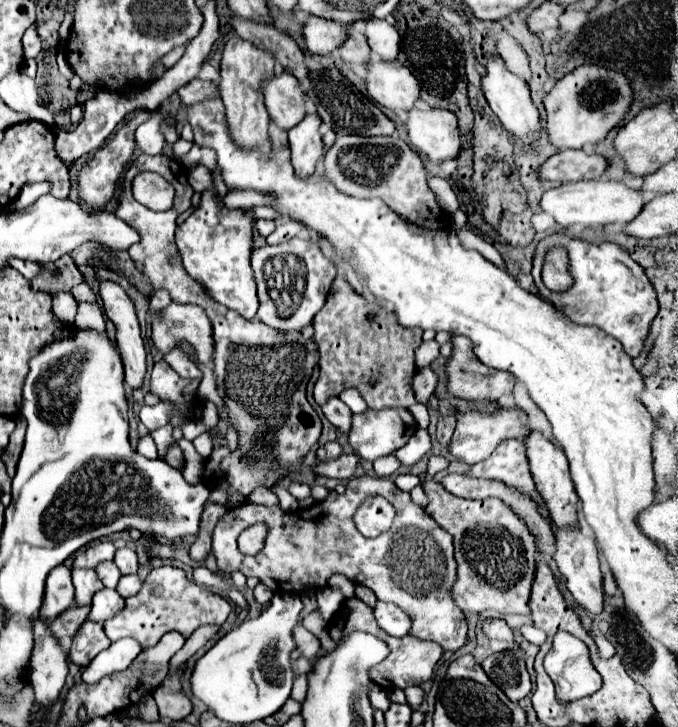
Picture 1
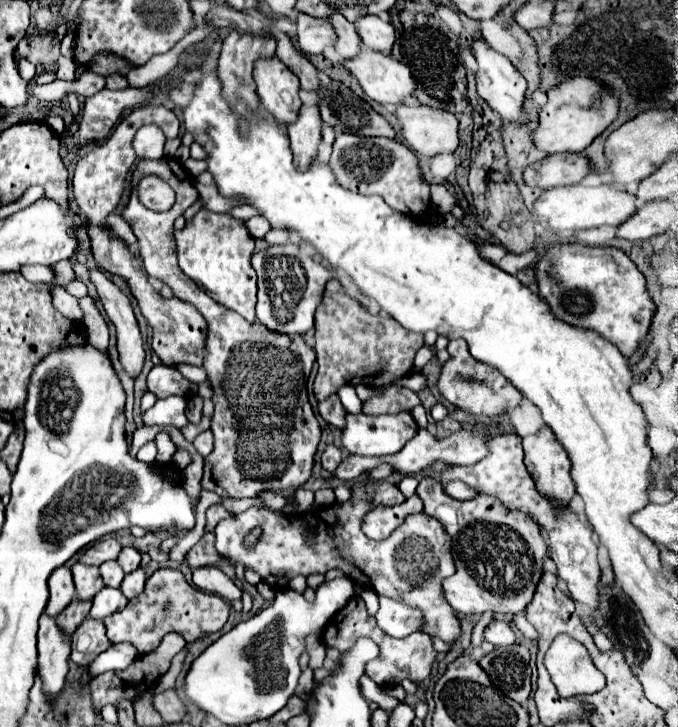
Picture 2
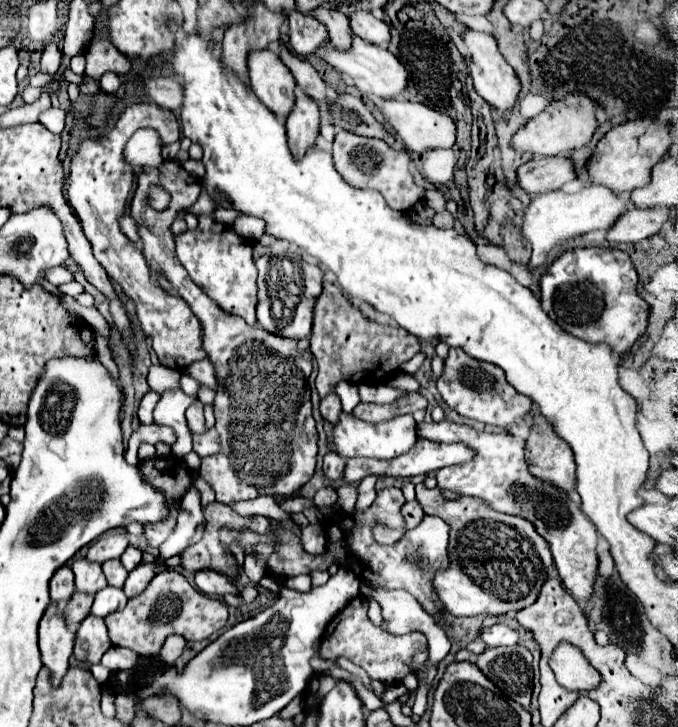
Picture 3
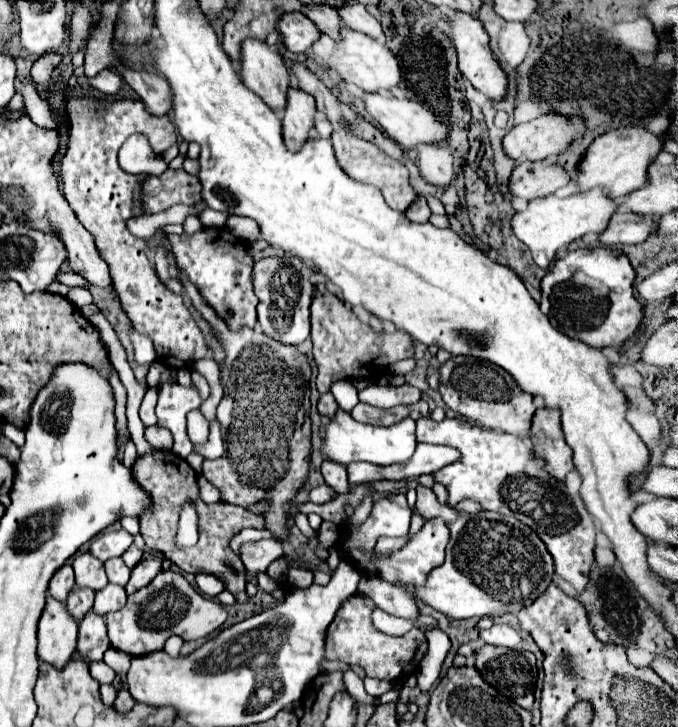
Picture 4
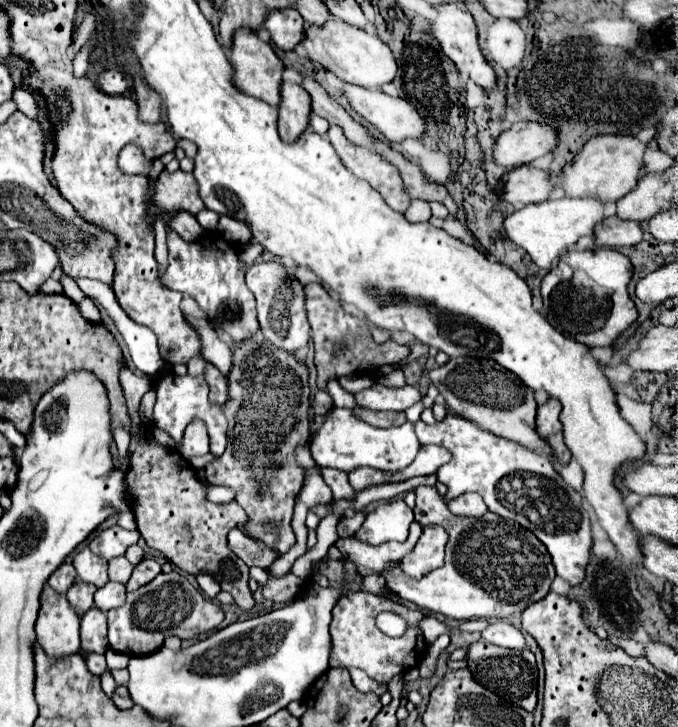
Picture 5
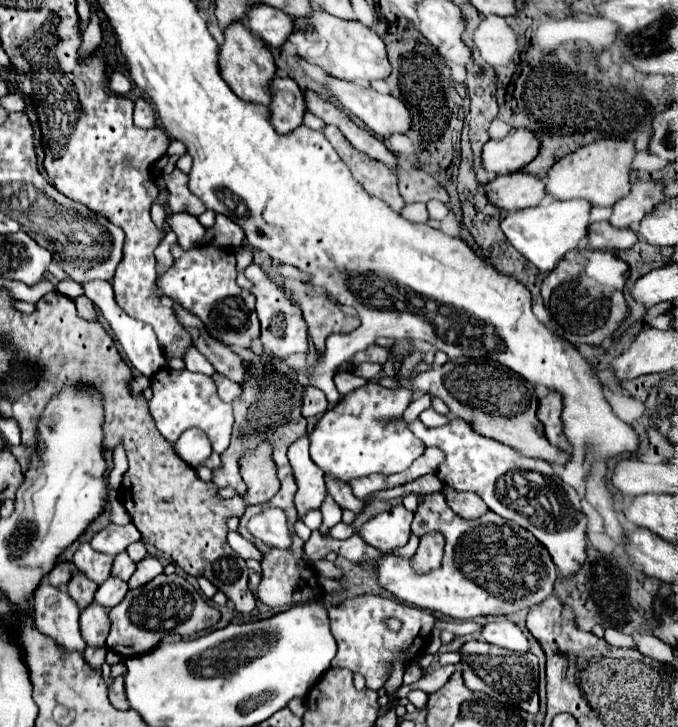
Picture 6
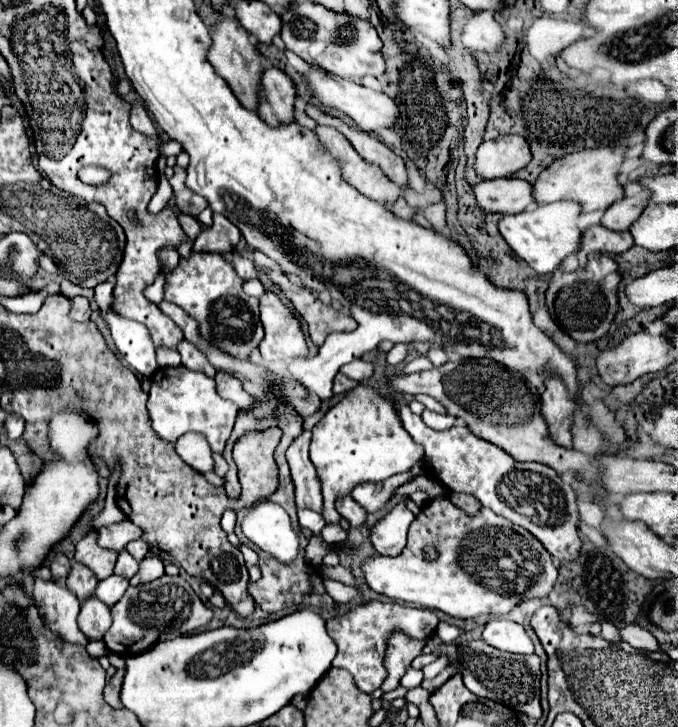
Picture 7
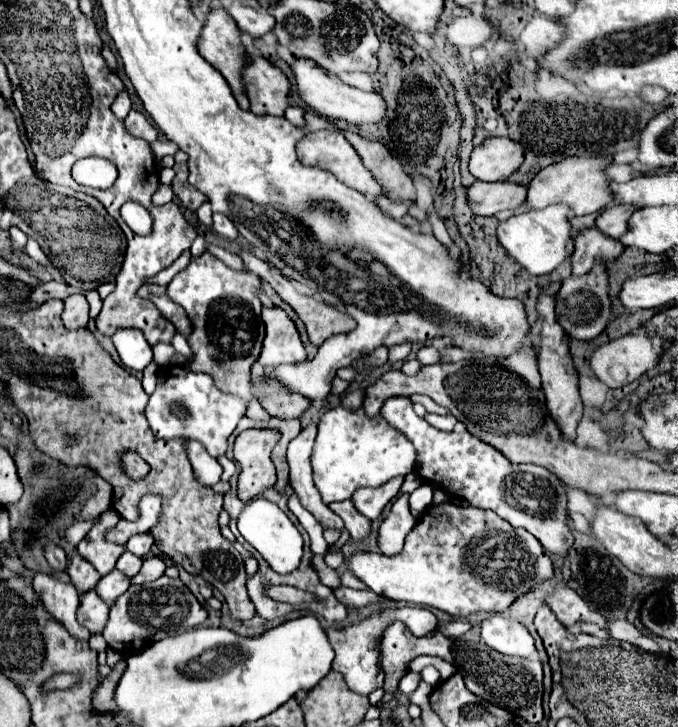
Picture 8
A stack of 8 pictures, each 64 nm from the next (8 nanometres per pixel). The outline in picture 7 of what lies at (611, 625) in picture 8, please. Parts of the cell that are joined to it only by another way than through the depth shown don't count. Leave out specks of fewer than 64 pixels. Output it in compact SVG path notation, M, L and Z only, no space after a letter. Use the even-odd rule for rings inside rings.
M636 624L620 626L618 628L618 634L620 634L620 638L624 642L628 642L630 646L634 646L638 650L644 650L644 652L656 652L656 650L660 650L656 638L648 630L644 630L644 628L636 626Z

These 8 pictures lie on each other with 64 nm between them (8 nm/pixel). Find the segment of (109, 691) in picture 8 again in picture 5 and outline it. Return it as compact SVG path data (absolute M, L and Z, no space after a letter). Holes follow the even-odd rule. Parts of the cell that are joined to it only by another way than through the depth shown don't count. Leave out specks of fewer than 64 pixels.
M118 686L112 694L112 702L118 706L118 708L132 708L132 700L130 700L130 694L126 690L126 686Z

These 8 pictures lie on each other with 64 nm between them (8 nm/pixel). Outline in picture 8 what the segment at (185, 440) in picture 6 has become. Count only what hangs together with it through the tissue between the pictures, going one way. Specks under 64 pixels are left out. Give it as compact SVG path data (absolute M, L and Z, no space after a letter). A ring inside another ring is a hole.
M190 440L188 442L188 458L192 462L192 468L194 468L194 476L196 476L196 482L206 486L206 488L212 488L214 484L220 482L220 476L222 476L222 466L218 464L216 458L212 458L204 448L202 444Z

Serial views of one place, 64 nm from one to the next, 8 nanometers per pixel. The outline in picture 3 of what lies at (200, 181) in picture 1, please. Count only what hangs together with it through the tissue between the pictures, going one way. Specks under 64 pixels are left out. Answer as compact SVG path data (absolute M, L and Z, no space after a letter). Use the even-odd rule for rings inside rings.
M204 182L202 183L202 192L196 200L196 204L194 206L191 206L189 209L183 209L181 210L177 218L178 219L184 219L184 216L186 215L186 212L192 212L192 214L196 214L196 216L204 216L204 214L210 214L212 210L216 210L216 204L210 200L210 196L206 194L206 184Z

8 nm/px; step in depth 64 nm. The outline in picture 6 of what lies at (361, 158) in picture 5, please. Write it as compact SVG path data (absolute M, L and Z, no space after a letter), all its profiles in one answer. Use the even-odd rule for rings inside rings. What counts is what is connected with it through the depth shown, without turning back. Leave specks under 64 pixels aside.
M324 126L322 132L328 138L328 142L334 146L338 156L346 162L352 176L364 186L364 190L368 194L384 200L396 212L400 212L404 206L404 200L398 192L396 174L392 170L388 170L382 162L370 160L368 156L358 152L352 144L348 144L344 134L336 126Z

